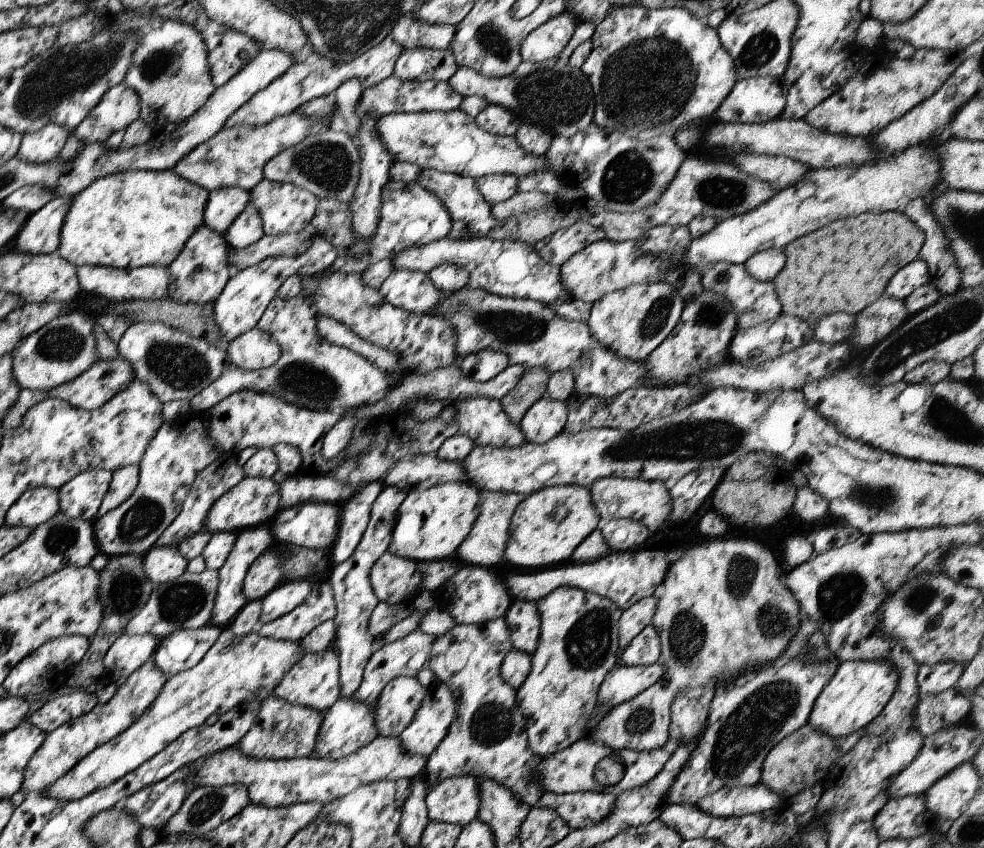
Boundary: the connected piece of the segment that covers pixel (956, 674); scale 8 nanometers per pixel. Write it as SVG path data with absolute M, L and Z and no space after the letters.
M938 663L937 665L919 665L916 676L920 696L940 694L954 688L963 673L964 666L958 663Z

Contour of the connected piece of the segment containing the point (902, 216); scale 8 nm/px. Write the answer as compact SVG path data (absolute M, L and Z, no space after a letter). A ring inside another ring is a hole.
M897 211L862 213L857 217L838 219L794 239L783 248L786 255L785 265L773 280L782 314L794 315L810 326L832 313L857 315L884 294L888 281L898 270L919 258L924 241L924 231L906 213Z

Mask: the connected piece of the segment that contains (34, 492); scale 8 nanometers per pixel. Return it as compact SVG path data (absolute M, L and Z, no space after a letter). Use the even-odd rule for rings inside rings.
M29 488L8 509L5 524L13 527L37 527L60 512L59 489Z

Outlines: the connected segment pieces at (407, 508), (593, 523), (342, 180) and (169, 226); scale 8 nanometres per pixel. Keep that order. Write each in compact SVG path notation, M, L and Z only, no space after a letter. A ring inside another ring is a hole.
M469 481L447 482L423 491L410 491L398 507L388 551L416 562L445 559L456 553L479 515L479 488Z
M558 485L541 488L524 497L511 518L512 536L504 551L503 567L527 571L569 562L576 547L594 532L600 519L589 487ZM558 508L566 508L566 516L562 520L556 520Z
M322 128L268 160L263 168L263 178L304 187L319 199L334 198L350 204L361 177L360 163L361 152L348 133Z
M172 169L163 171L135 170L112 173L105 177L96 179L90 186L81 190L76 196L73 196L71 207L65 216L65 221L60 233L60 244L57 253L75 267L80 265L107 266L119 269L137 269L138 267L165 267L168 268L176 257L182 252L186 241L197 231L199 227L204 226L204 209L208 202L210 191L206 188L191 183L189 180L178 176Z

